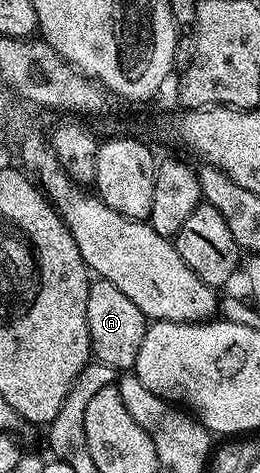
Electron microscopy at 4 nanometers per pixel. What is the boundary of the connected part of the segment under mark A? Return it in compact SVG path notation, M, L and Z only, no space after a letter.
M102 279L92 280L89 287L89 303L87 304L89 319L89 339L94 360L101 365L107 365L116 371L134 370L135 360L141 350L141 343L149 326L149 319L113 283Z

